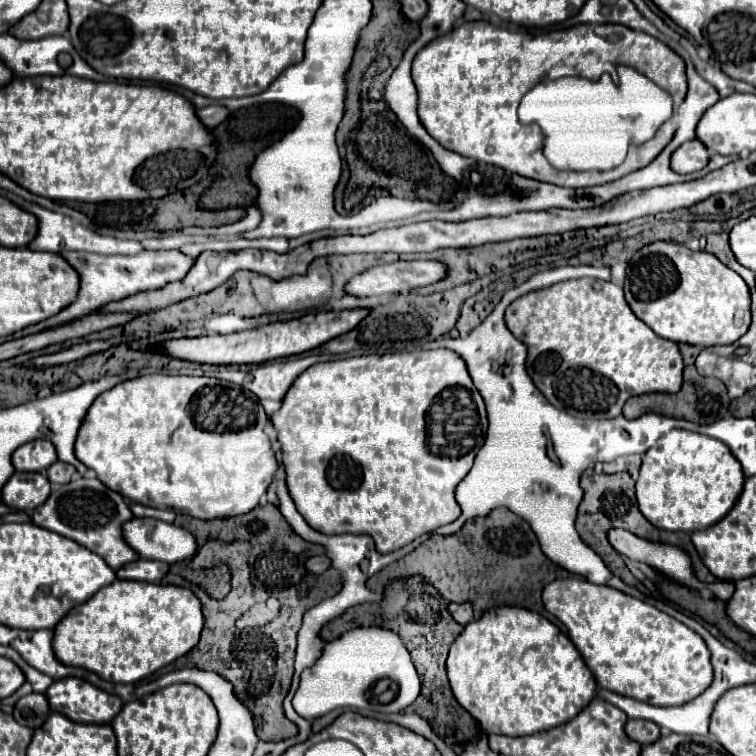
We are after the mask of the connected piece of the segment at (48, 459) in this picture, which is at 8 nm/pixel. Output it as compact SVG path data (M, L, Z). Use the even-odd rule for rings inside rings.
M36 439L18 447L12 455L12 465L16 471L44 471L56 463L56 449L46 439Z

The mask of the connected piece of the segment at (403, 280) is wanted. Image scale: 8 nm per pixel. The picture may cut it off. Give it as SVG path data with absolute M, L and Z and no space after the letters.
M396 261L378 265L354 275L346 283L346 293L354 297L378 297L430 285L442 279L442 263L434 261Z

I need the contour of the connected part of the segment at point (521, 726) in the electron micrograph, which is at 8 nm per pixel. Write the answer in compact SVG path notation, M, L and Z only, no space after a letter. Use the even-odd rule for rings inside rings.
M492 607L480 619L470 621L450 645L446 669L456 701L480 723L480 729L488 735L498 733L522 737L548 731L558 723L570 721L586 703L590 703L590 697L596 695L596 681L574 643L546 617L524 607Z

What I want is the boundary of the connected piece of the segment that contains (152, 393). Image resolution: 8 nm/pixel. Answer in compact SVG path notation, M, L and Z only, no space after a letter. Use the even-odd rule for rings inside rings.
M142 375L136 379L128 379L124 383L118 383L118 387L112 387L108 391L104 391L102 395L98 395L98 399L90 405L86 417L82 419L82 429L78 431L78 439L74 445L74 455L90 469L96 471L98 479L110 487L112 491L118 491L124 497L130 497L142 505L148 507L156 507L156 509L172 509L172 511L180 511L184 515L190 517L198 517L198 519L216 519L216 517L234 517L234 515L244 515L248 511L252 511L258 505L260 495L268 489L268 485L272 483L272 477L276 473L276 459L274 459L274 451L272 445L264 433L264 425L266 425L268 417L264 413L264 407L260 405L258 397L234 383L228 381L220 381L220 379L212 379L212 377L186 377L186 375Z

